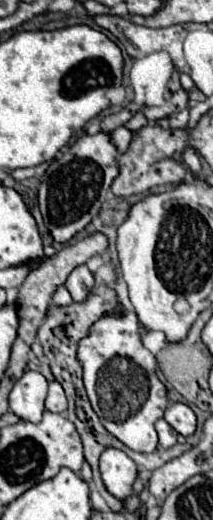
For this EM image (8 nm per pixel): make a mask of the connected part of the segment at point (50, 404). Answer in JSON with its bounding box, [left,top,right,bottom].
[46,382,68,412]

